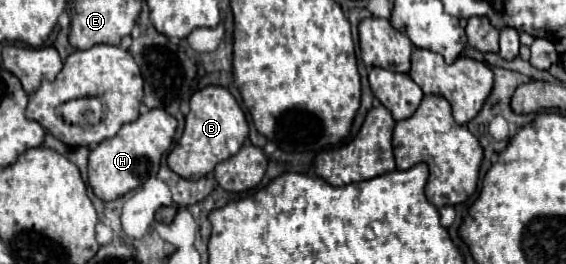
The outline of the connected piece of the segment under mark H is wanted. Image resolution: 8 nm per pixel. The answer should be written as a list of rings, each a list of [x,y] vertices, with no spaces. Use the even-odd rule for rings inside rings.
[[[154,108],[140,114],[136,122],[124,124],[114,138],[100,142],[90,152],[88,164],[88,184],[92,186],[94,194],[102,200],[116,200],[144,184],[148,178],[156,176],[160,170],[162,154],[170,152],[172,148],[176,126],[178,122],[174,116],[170,116],[162,108]]]

